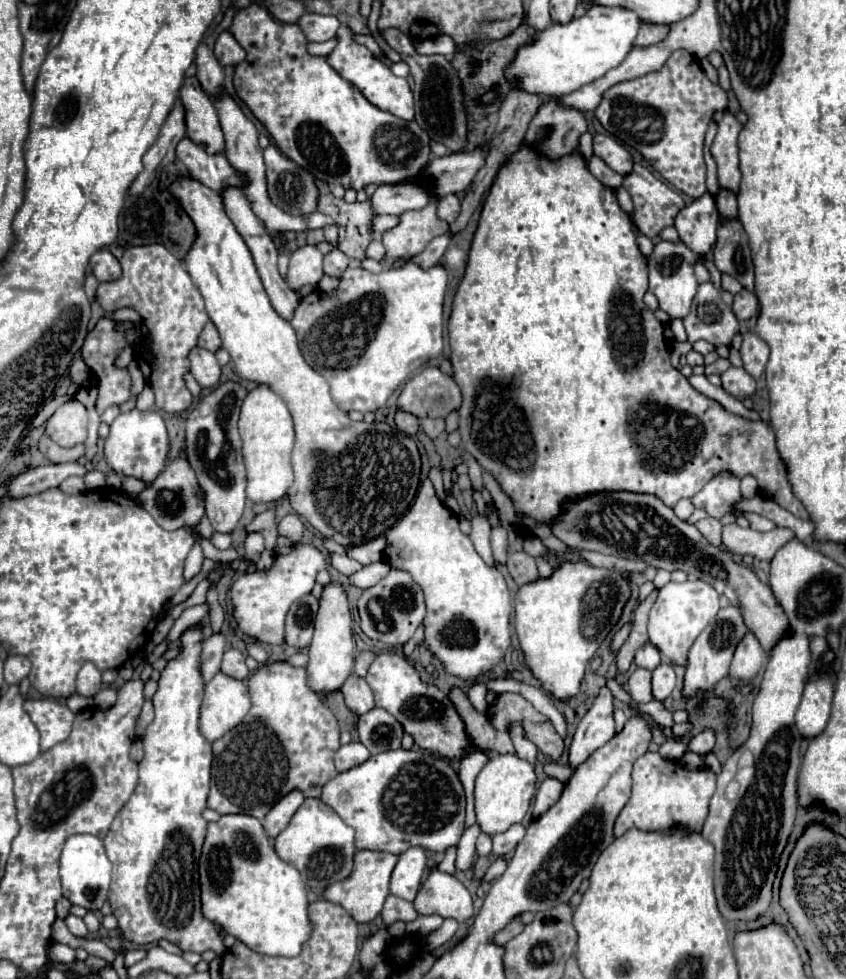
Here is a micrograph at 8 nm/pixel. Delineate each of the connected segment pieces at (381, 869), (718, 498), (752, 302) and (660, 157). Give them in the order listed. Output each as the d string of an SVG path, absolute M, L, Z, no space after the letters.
M358 851L354 855L354 867L348 879L332 883L324 891L324 899L332 901L336 905L342 905L356 923L370 923L374 917L382 911L382 905L388 897L388 885L390 885L390 875L398 863L398 855L392 853L380 853L380 851Z
M720 473L692 497L692 503L696 507L704 507L710 517L720 519L724 513L734 513L732 503L738 499L742 499L740 479L728 473Z
M742 289L740 293L734 295L734 305L732 305L732 309L734 309L734 315L736 315L740 321L750 319L750 317L758 315L758 299L756 299L756 295L754 295L752 291Z
M680 49L670 55L660 71L610 87L594 113L608 133L640 151L678 191L700 197L708 191L702 155L704 135L712 115L724 111L726 105L726 91L704 75L698 61L688 51Z

